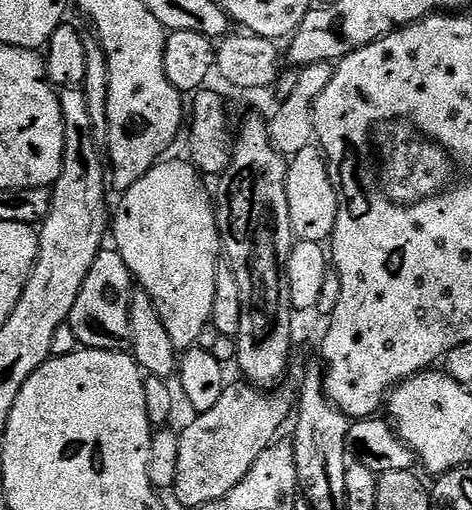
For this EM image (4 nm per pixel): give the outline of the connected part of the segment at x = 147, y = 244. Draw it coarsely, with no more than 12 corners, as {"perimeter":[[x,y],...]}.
{"perimeter":[[161,160],[115,203],[114,249],[174,348],[212,321],[214,198]]}

